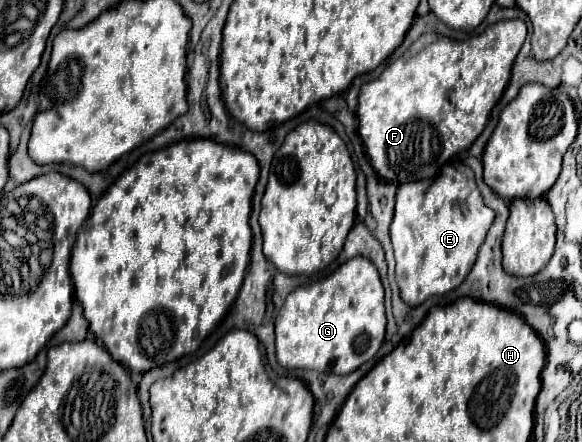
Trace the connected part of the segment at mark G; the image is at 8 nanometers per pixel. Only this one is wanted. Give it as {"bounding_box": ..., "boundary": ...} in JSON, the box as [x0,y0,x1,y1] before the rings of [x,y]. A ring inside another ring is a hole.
{"bounding_box":[276,256,386,374],"boundary":[[[356,256],[342,264],[332,276],[314,282],[310,286],[296,288],[286,304],[278,312],[276,324],[276,360],[284,368],[306,368],[324,374],[350,374],[358,370],[364,362],[374,358],[378,352],[386,330],[386,314],[384,314],[384,286],[380,282],[378,270],[364,256]]]}

